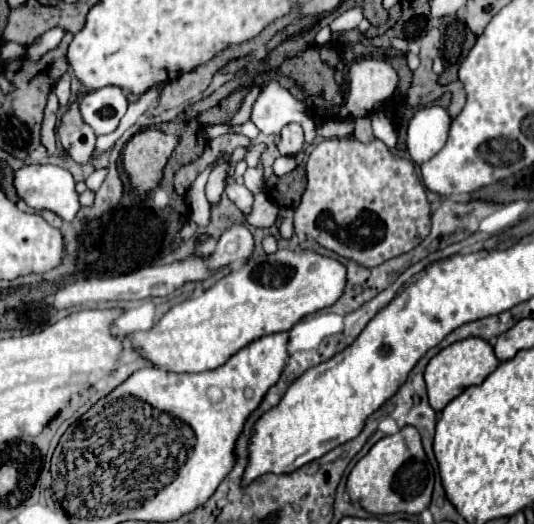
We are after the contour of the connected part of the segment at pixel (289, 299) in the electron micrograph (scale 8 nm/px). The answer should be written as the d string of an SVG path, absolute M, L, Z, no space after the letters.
M278 249L272 255L252 257L246 265L234 269L232 273L216 281L200 297L186 299L174 305L150 331L130 333L128 339L132 339L134 351L140 357L152 361L160 369L166 367L168 371L176 371L176 373L210 371L224 365L234 353L238 353L242 347L250 345L252 341L270 333L290 331L306 315L330 307L340 299L344 287L346 287L346 267L340 261L306 249L298 249L298 251Z

